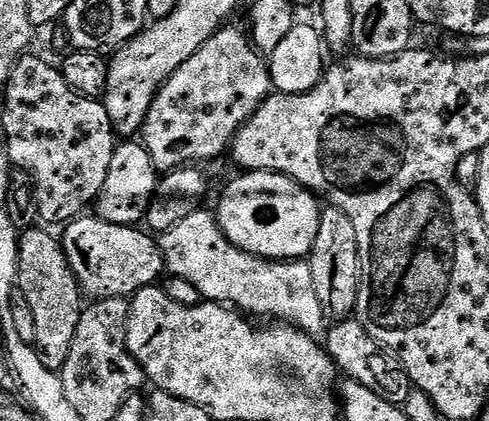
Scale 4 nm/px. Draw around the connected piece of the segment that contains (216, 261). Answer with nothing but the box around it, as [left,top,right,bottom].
[159,207,326,334]

